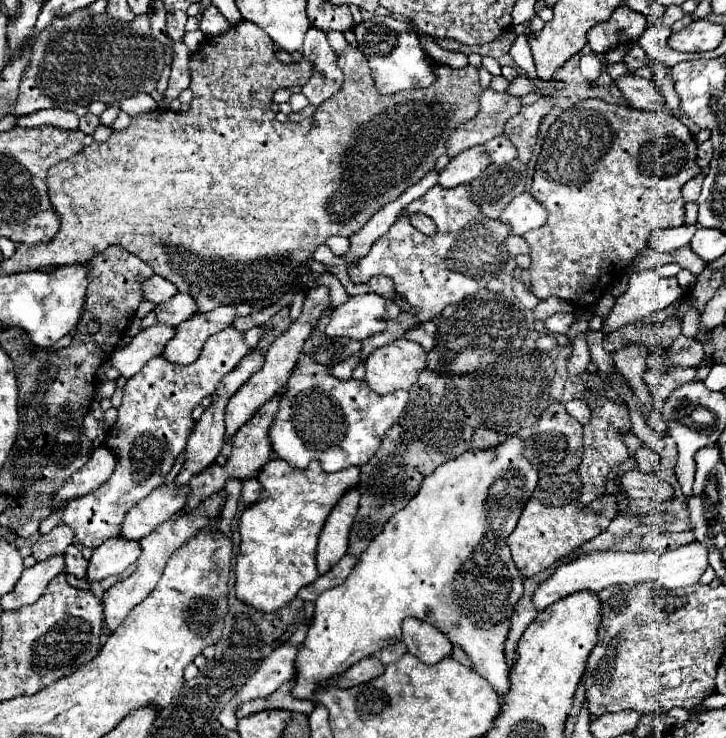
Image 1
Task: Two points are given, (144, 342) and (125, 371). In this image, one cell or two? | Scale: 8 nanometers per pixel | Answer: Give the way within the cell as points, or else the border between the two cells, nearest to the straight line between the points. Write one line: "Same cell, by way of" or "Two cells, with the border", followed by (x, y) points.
Same cell, by way of (128, 355)

